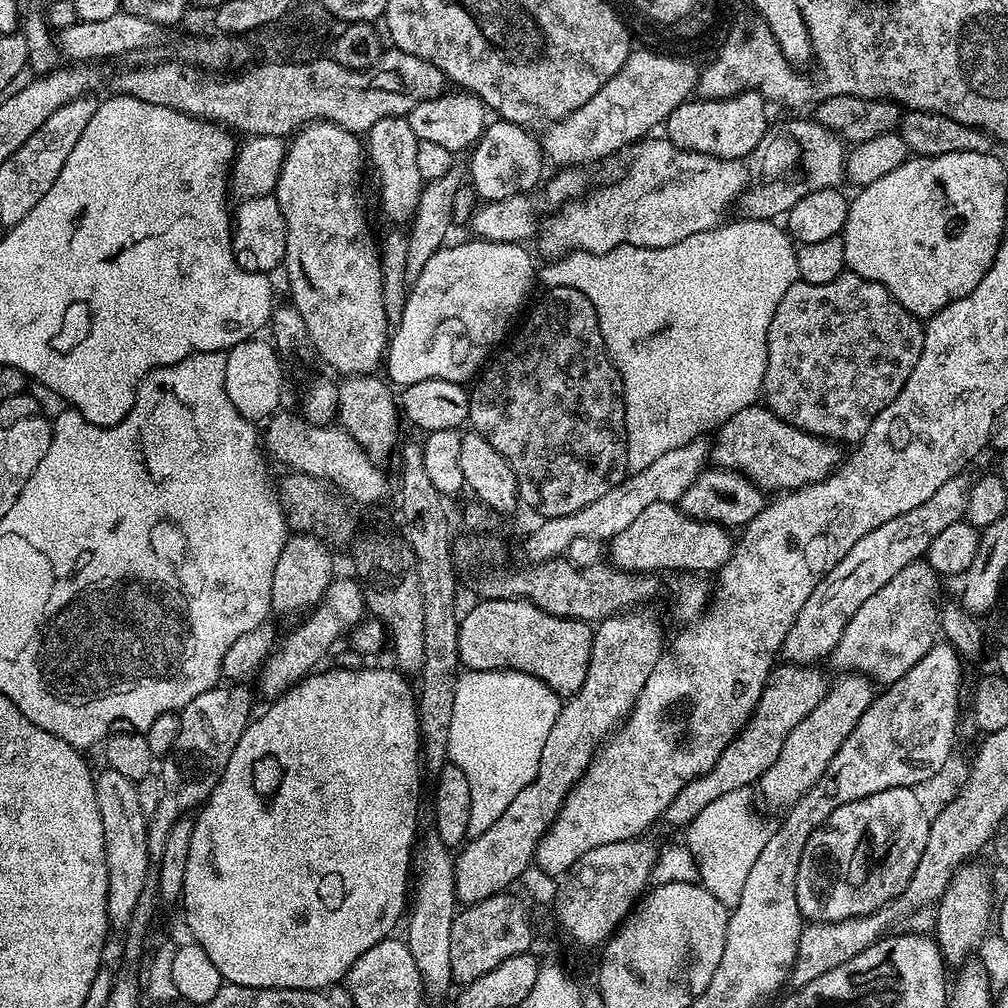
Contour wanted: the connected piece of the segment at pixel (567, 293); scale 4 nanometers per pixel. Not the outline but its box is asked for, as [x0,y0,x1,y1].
[468,288,629,518]

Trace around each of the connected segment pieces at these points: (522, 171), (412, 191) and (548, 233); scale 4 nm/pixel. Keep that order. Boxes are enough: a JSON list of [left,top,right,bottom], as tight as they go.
[[471,119,546,201],[366,116,426,226],[538,138,748,258]]

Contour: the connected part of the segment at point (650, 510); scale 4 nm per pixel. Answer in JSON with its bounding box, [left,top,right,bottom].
[610,502,734,574]

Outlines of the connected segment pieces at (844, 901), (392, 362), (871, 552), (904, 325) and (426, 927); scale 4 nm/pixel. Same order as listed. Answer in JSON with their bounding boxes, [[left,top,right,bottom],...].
[[796,788,930,924],[386,238,534,386],[782,474,970,665],[762,270,924,442],[406,830,458,997]]

